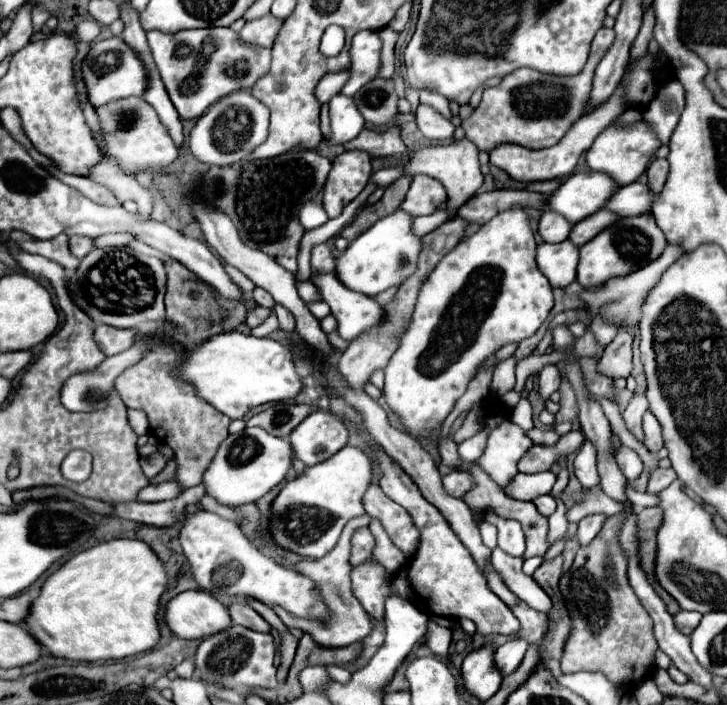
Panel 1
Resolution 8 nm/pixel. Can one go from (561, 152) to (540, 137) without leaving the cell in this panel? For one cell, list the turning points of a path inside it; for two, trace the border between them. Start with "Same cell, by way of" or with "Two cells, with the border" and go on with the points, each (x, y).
Two cells, with the border (489, 152), (502, 143), (515, 143), (528, 149), (553, 147), (564, 138), (564, 135), (571, 129), (571, 126), (583, 115)

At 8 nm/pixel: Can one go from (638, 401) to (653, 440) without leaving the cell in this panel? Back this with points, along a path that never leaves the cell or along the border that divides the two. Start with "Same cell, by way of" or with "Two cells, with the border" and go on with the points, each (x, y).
Two cells, with the border (643, 442), (643, 416), (644, 413), (649, 410)

